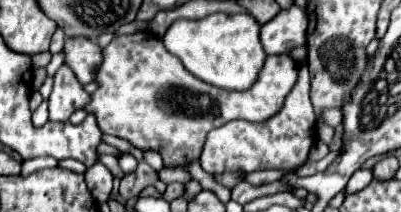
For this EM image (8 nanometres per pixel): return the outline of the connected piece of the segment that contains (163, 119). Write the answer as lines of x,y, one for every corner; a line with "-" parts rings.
135,32
135,34
115,34
111,44
103,48
103,62
95,74
95,82
99,88
91,94
91,100
85,106
85,112
95,114
99,130
105,134
123,138
131,142
131,146
143,152
157,150
167,168
179,168
179,166
187,166
189,162
201,156
205,138
213,128
219,128
231,120
261,122
277,114
277,110
281,110
283,106
285,96
291,92
291,88
297,82
297,64
287,54
267,56
253,86
249,90
231,92
231,90
223,90
207,82
201,82
199,78
189,74
181,64
181,60
165,50
161,38
155,38
151,32
145,32
143,36
141,32

